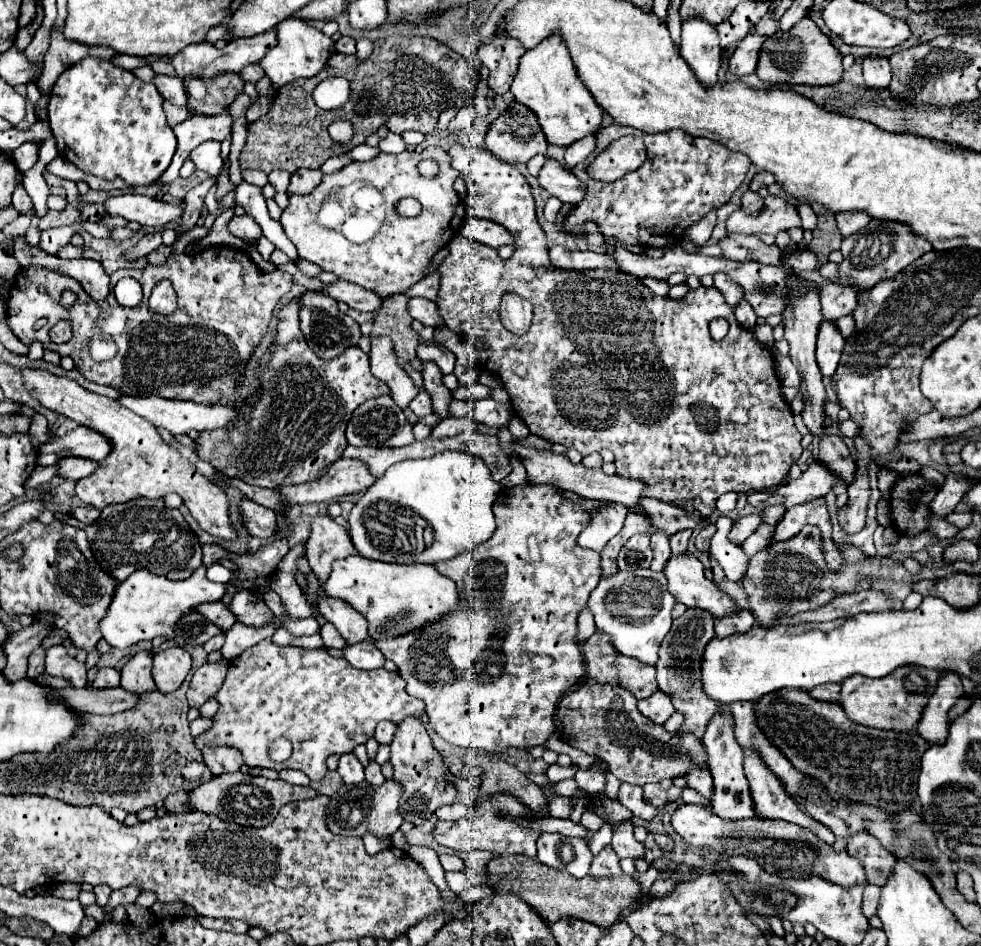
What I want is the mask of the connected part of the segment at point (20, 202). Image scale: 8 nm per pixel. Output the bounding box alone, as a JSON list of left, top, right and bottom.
[13,172,33,214]

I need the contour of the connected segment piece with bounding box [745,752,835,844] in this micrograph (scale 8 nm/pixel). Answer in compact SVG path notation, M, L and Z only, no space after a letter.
M745 752L745 776L749 780L751 798L753 798L753 806L755 806L757 818L761 818L761 820L785 820L785 822L793 822L797 826L803 826L803 828L811 830L817 838L821 838L827 844L835 842L833 832L827 826L819 824L815 818L811 818L805 812L801 812L797 802L791 796L785 794L783 784L779 784L779 780L775 780L775 776L771 776L771 772L767 772L767 768L763 768L763 760L759 760L759 756L751 756L751 752Z

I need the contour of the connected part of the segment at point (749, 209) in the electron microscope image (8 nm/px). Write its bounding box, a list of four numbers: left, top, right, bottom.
[741,190,763,214]

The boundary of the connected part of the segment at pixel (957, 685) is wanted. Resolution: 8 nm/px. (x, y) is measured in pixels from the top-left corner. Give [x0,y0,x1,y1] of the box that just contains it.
[917,670,965,744]

